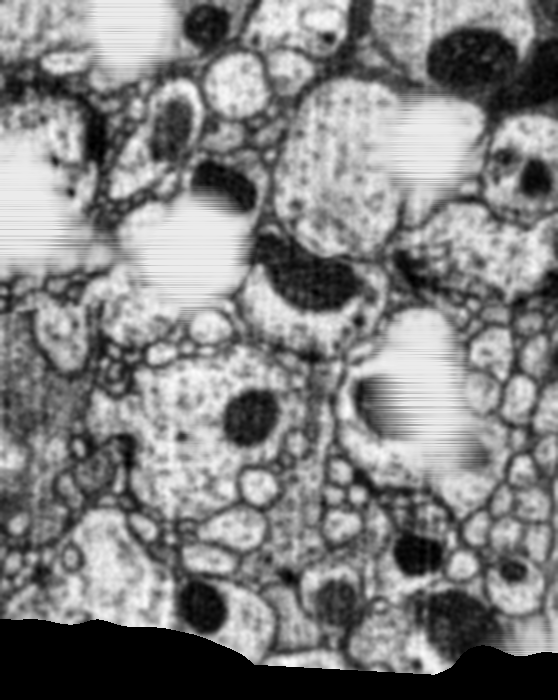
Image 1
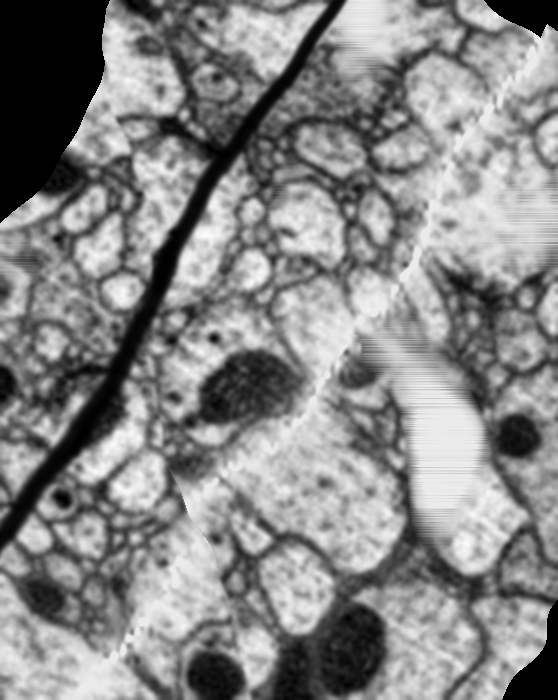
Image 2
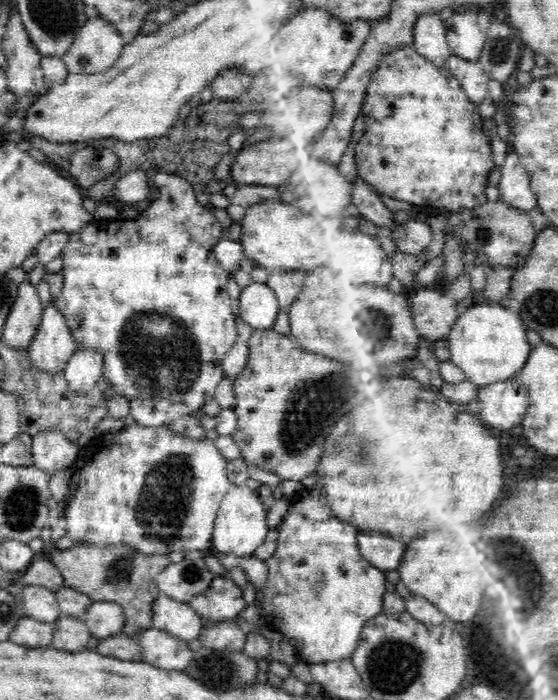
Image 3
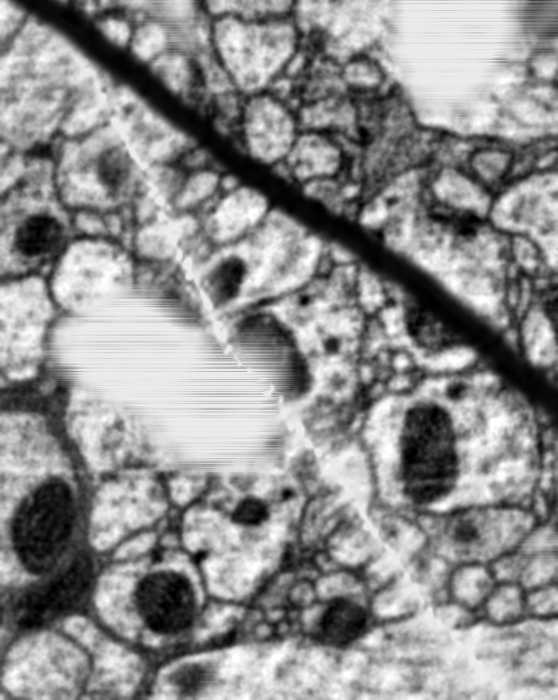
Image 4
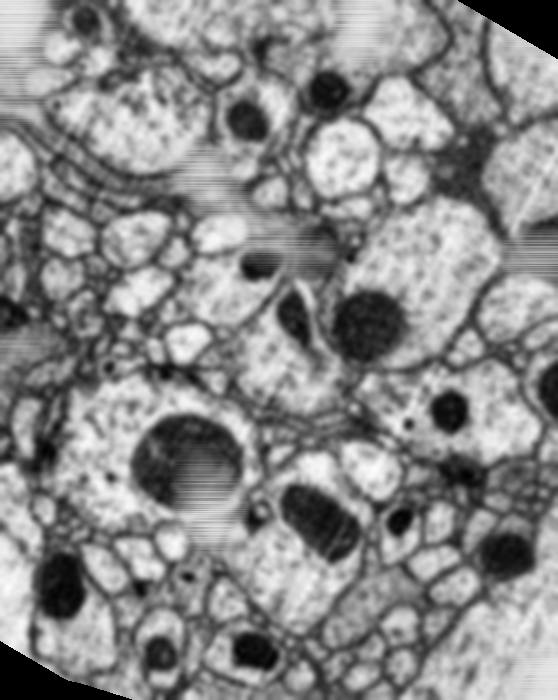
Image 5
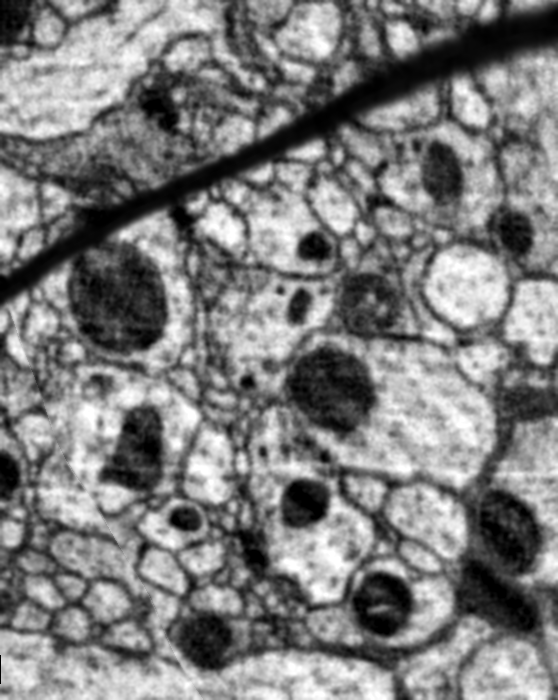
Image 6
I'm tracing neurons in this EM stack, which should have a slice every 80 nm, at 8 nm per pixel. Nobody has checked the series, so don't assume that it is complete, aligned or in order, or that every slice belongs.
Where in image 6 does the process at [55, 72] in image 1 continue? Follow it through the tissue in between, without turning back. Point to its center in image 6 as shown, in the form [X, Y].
[467, 105]

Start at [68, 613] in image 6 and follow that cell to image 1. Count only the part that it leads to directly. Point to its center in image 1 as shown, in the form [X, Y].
[533, 503]

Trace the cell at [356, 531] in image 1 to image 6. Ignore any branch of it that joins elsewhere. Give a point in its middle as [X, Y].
[36, 432]

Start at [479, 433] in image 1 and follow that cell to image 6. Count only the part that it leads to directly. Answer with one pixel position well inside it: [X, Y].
[93, 556]

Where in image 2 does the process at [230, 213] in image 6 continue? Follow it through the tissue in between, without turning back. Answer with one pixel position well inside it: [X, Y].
[253, 270]

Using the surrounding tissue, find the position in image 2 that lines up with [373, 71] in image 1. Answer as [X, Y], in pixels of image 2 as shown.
[392, 557]

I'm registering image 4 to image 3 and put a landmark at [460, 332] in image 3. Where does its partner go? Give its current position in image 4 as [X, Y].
[124, 265]

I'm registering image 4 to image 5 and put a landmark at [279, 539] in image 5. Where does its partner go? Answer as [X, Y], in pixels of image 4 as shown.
[468, 426]

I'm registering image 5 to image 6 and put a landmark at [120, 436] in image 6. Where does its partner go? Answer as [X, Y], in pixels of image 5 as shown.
[306, 534]

